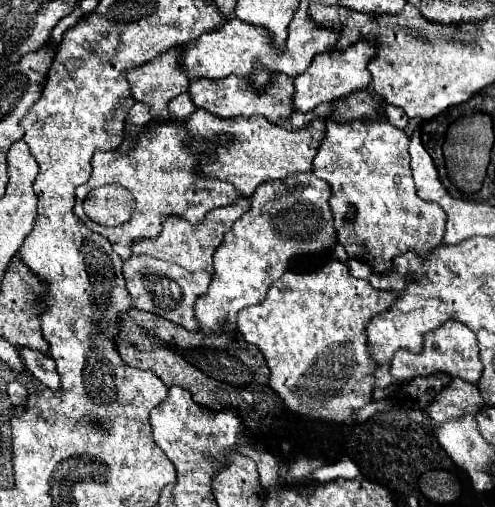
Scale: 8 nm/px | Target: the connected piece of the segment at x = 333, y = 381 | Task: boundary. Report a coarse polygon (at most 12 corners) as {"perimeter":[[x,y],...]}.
{"perimeter":[[328,261],[238,313],[294,413],[372,401],[366,323],[394,303]]}

